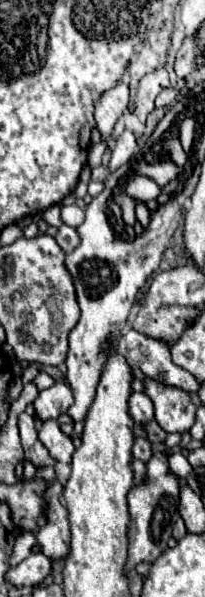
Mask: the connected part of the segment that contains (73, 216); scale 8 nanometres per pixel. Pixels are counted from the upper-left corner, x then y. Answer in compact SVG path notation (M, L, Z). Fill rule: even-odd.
M69 205L69 207L61 207L61 219L65 225L69 227L79 227L83 223L83 209L79 209L77 205Z

